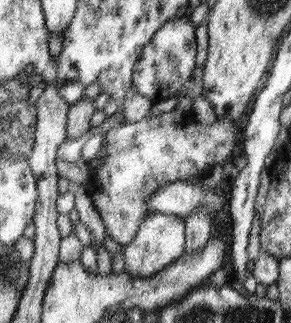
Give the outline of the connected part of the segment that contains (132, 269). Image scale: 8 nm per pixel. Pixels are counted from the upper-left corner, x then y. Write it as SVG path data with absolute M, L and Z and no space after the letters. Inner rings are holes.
M151 213L136 233L135 241L123 248L124 273L133 278L155 277L186 254L186 223L177 216Z

